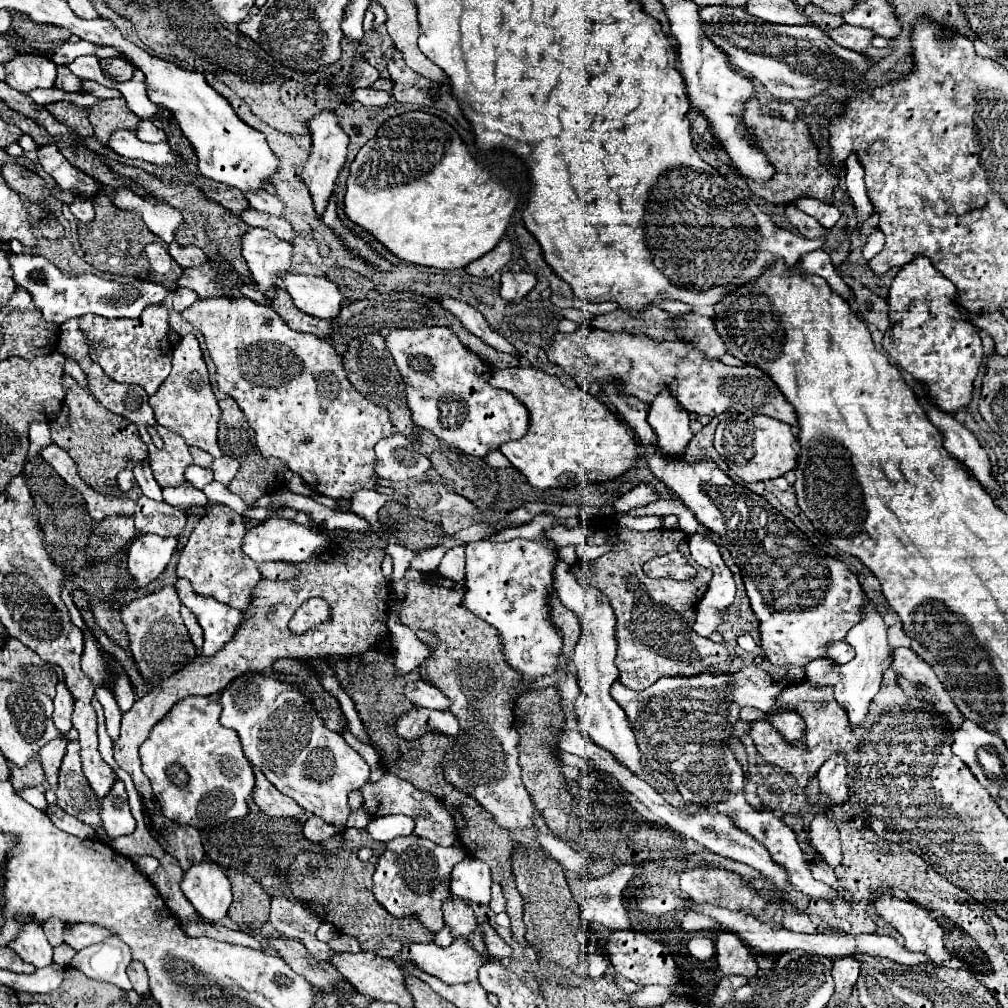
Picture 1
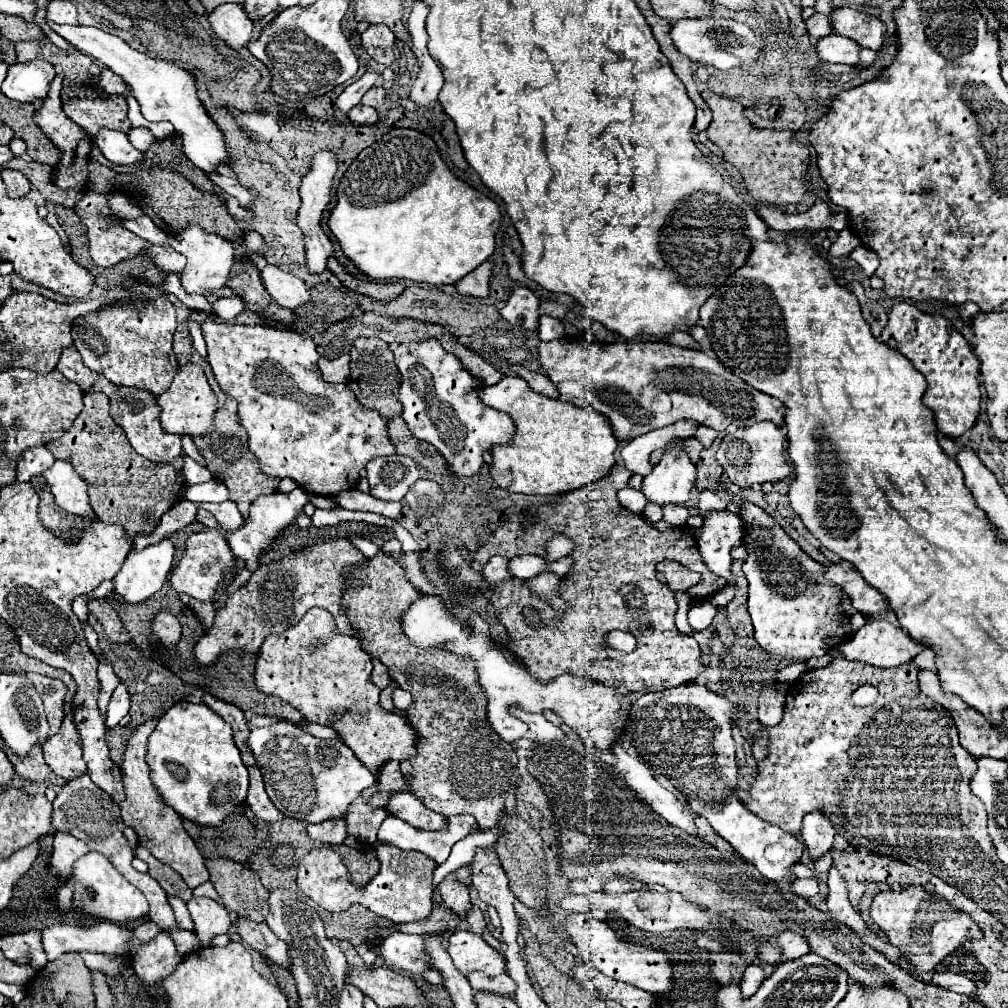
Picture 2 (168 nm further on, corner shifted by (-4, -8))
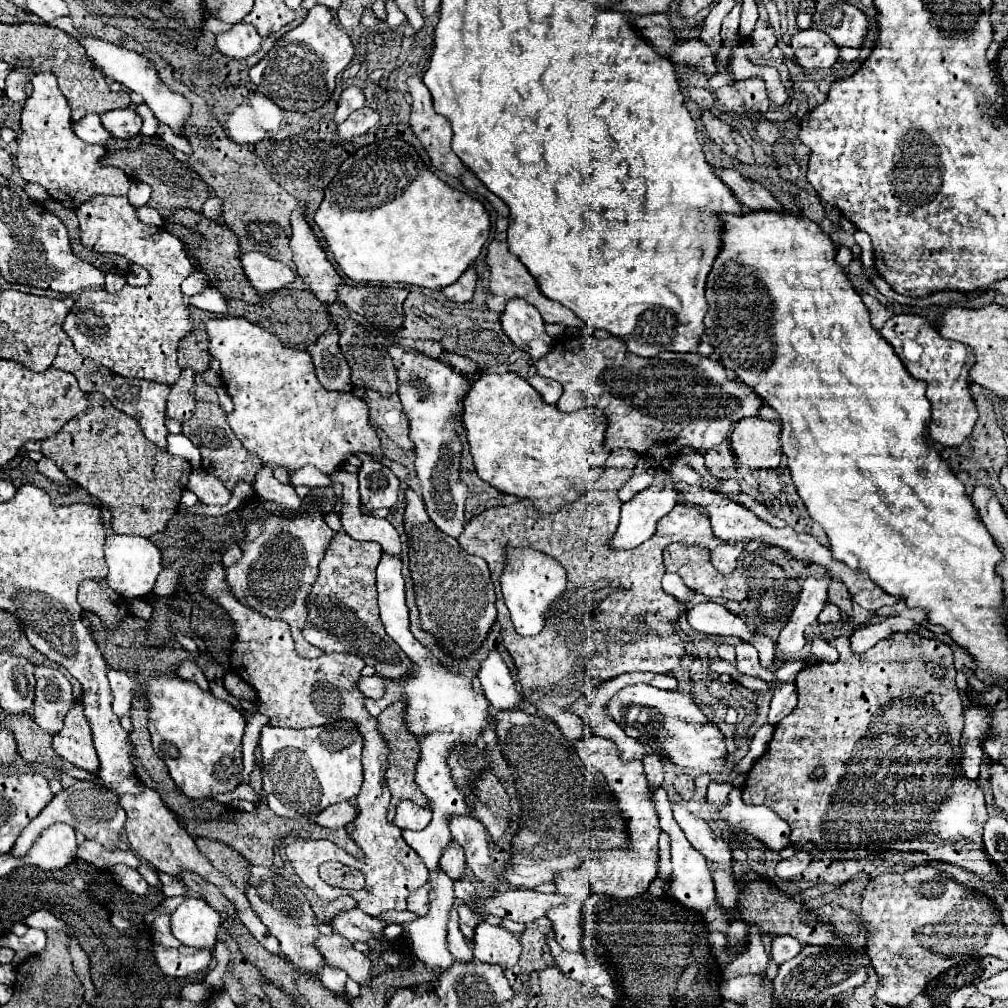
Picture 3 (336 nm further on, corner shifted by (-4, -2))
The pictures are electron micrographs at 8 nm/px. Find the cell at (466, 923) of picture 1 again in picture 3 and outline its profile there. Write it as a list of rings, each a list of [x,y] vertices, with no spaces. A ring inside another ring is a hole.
[[[451,843],[447,847],[439,865],[441,865],[443,873],[447,873],[447,877],[451,877],[453,881],[459,881],[461,877],[465,877],[465,855],[463,855],[461,847],[457,847],[457,843]]]

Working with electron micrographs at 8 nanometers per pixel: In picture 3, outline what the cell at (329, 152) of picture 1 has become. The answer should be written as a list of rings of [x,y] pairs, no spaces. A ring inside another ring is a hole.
[[[303,205],[295,207],[291,213],[291,227],[291,249],[297,273],[305,283],[309,283],[309,289],[317,295],[317,299],[323,303],[333,303],[337,299],[337,285],[343,283],[343,279],[329,263],[313,227],[305,221]]]

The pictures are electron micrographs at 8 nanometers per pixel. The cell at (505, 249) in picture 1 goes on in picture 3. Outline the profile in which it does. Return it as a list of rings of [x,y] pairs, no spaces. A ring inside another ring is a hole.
[[[469,267],[457,283],[449,285],[443,289],[443,295],[453,299],[453,301],[459,301],[459,303],[465,303],[473,297],[475,293],[475,285],[477,285],[477,273],[475,273],[475,267]]]

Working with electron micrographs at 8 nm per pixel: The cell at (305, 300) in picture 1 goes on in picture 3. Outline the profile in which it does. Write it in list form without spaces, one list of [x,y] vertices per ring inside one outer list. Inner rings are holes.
[[[243,253],[241,263],[245,275],[259,293],[273,293],[295,281],[295,273],[285,263],[279,263],[265,253]]]

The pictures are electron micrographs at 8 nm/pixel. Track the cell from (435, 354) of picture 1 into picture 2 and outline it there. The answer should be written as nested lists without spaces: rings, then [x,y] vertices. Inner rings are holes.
[[[427,339],[421,343],[403,343],[397,345],[393,353],[395,365],[401,373],[401,417],[405,419],[413,437],[435,445],[435,449],[445,457],[451,475],[471,477],[479,473],[483,465],[483,453],[491,451],[493,445],[511,441],[515,433],[515,423],[511,417],[481,403],[481,381],[465,371],[461,361],[447,353],[439,341]]]

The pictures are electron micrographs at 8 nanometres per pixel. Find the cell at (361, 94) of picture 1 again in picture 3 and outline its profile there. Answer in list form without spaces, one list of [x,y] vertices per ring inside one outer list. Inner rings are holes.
[[[361,107],[361,109],[353,111],[353,113],[337,127],[337,131],[339,131],[339,137],[341,137],[341,139],[349,141],[349,139],[353,139],[353,137],[357,137],[357,135],[367,133],[373,125],[377,125],[377,121],[379,121],[379,113],[377,113],[375,109],[371,109],[371,107]]]

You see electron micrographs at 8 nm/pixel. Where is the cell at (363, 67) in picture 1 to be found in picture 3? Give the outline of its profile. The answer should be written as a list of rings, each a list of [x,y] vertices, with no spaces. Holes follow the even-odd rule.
[[[351,85],[349,89],[343,91],[341,99],[339,99],[339,105],[337,105],[337,113],[335,113],[335,123],[339,125],[341,121],[345,121],[349,117],[349,113],[361,109],[365,105],[365,95],[359,87]]]

